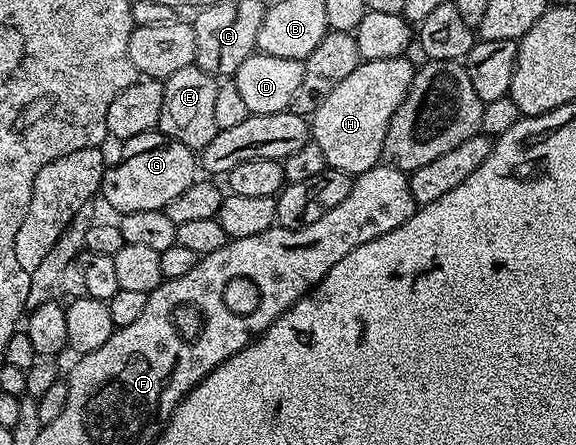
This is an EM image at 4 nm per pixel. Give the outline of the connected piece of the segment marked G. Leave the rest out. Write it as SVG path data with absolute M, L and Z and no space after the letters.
M159 131L135 135L120 146L121 158L106 168L101 180L100 196L117 215L131 211L155 211L167 207L175 195L187 191L199 177L199 157L183 143Z

